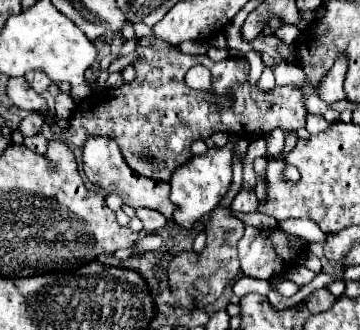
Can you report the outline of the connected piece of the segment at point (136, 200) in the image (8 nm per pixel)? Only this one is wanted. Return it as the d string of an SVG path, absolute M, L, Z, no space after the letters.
M90 138L84 146L84 172L94 186L102 188L106 194L118 194L126 206L152 208L152 210L158 210L160 214L164 214L168 220L172 218L174 204L170 202L170 196L168 196L170 184L144 178L144 176L136 174L134 170L130 170L130 166L126 166L116 142L110 142L108 138Z

